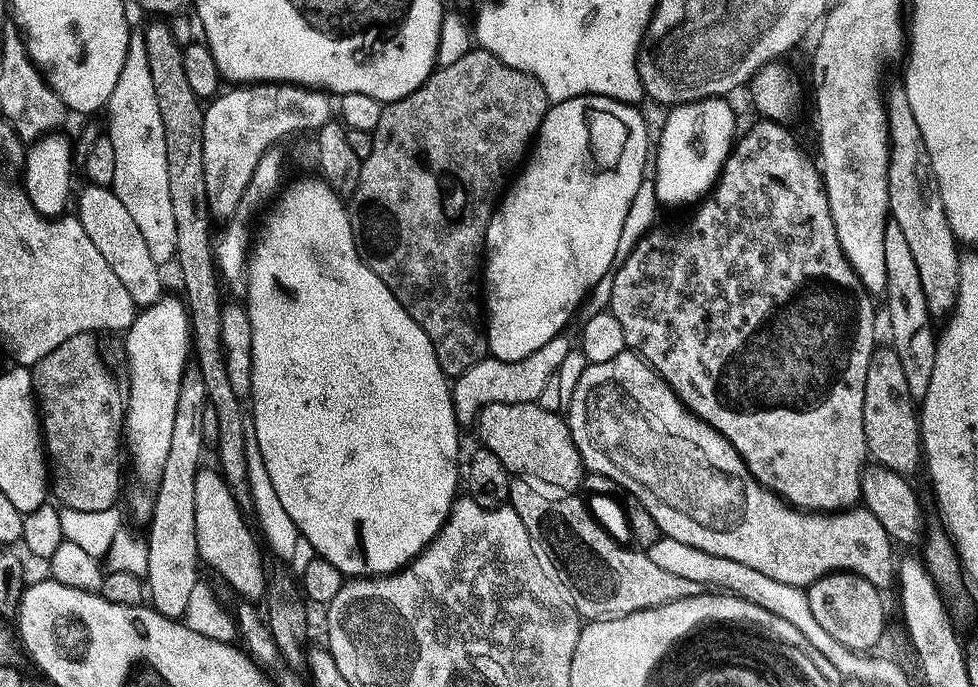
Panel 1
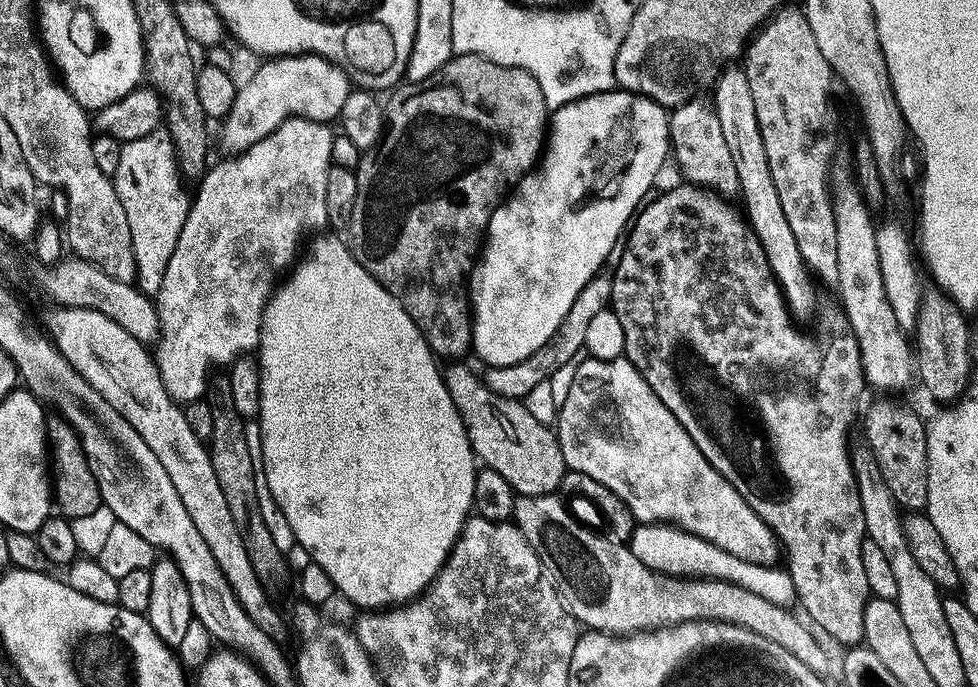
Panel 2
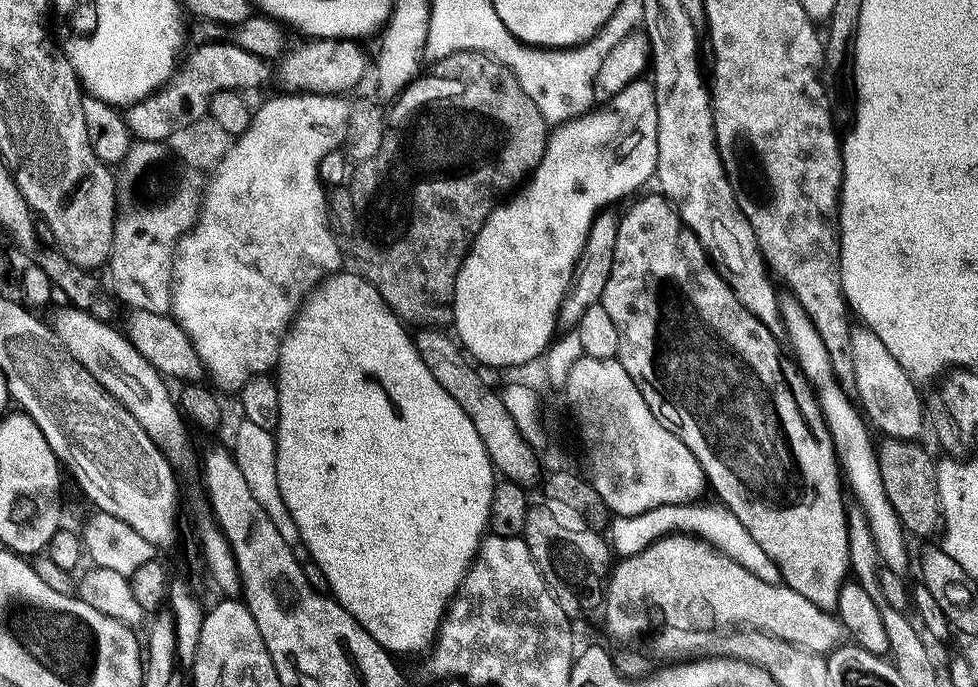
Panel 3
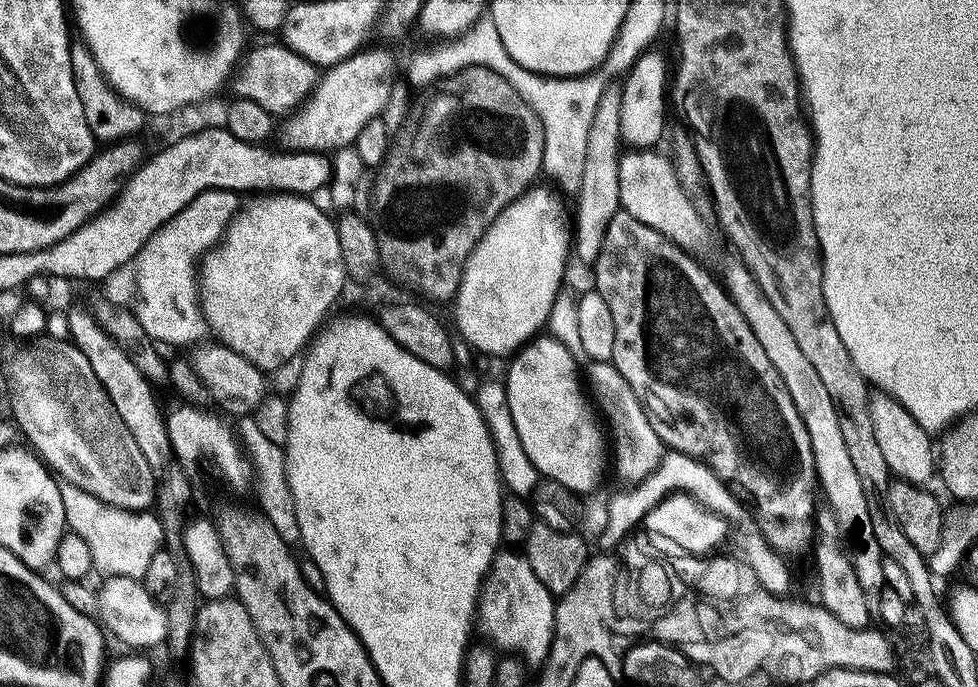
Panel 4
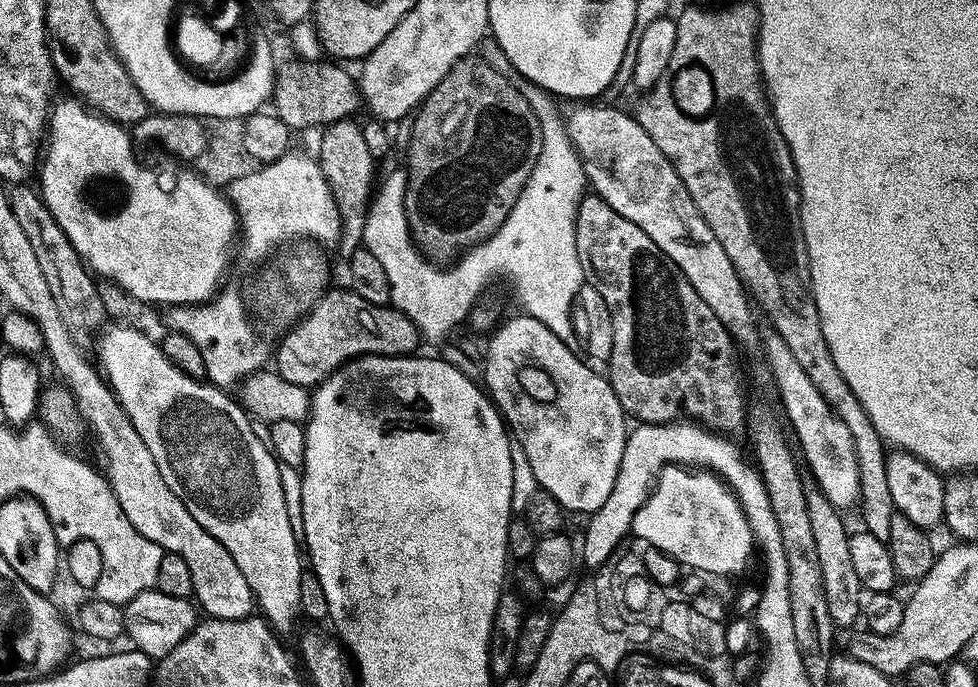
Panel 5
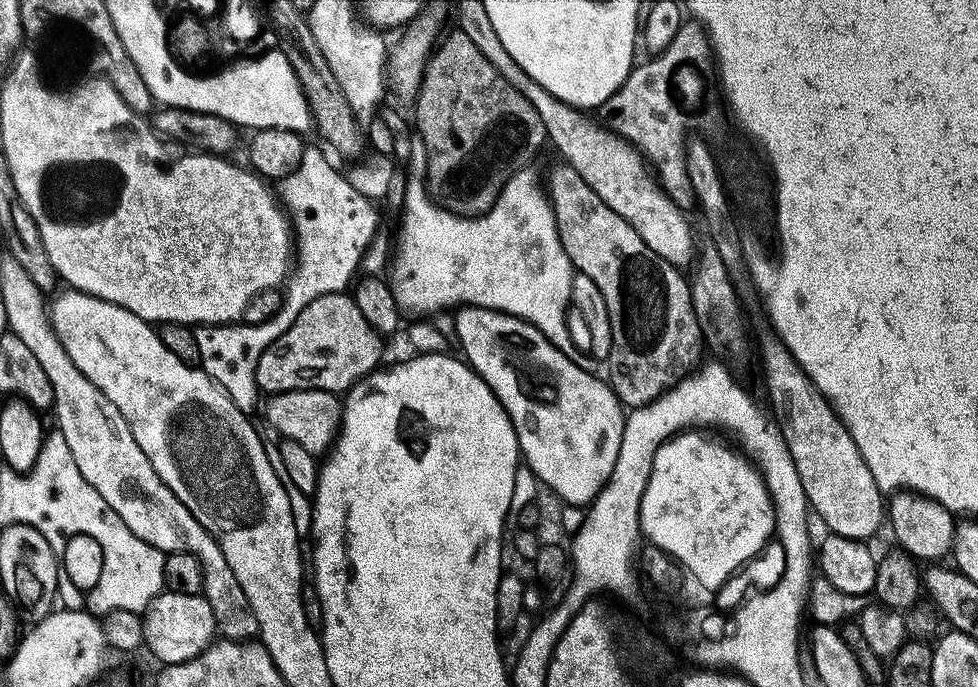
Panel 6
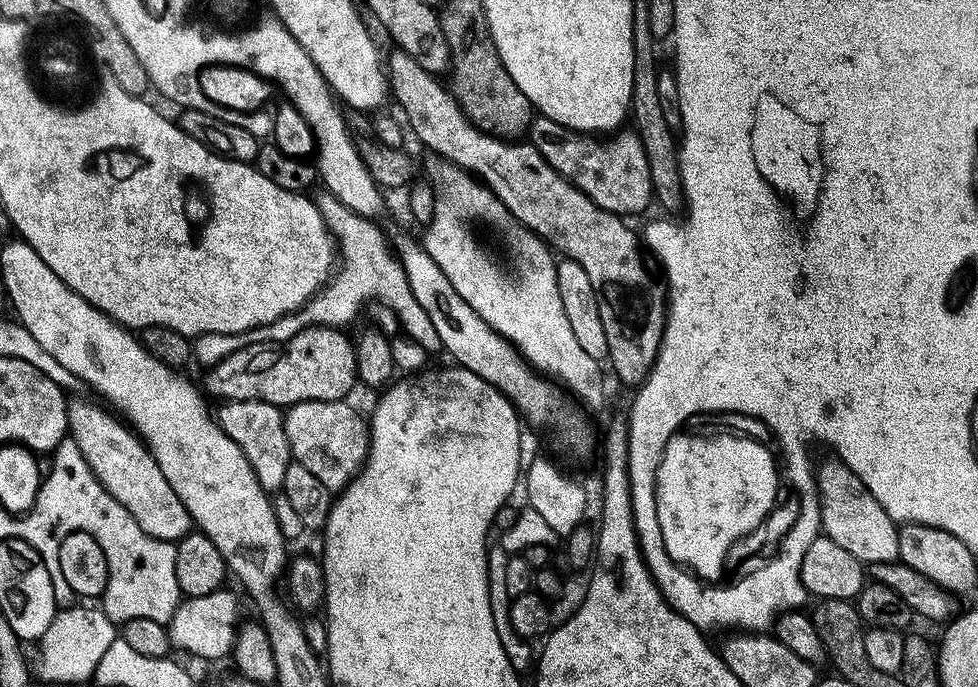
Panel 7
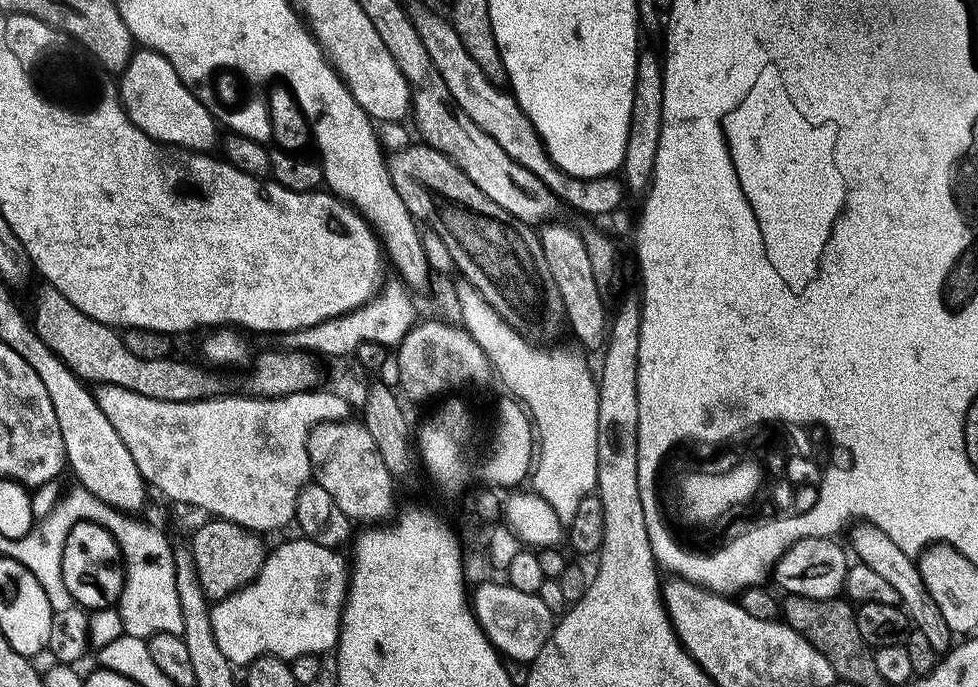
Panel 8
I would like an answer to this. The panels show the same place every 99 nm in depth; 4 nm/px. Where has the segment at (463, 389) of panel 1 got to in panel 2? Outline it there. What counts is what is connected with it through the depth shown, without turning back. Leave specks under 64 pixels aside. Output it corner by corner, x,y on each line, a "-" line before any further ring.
608,274
595,276
590,282
590,286
586,286
586,290
582,290
582,294
578,294
578,302
574,302
574,310
570,310
570,314
566,314
566,322
562,322
562,326
556,331
554,338
550,338
550,342
546,342
546,346
542,346
542,350
538,350
533,356
526,358
526,362
521,364
506,366
505,368
487,369
486,383
488,388
494,390
494,394
498,394
502,398
510,398
521,402
527,401
528,395
538,386
542,386
542,382
556,378
556,375
567,364
573,363
572,365
575,365
577,363
576,355
579,352
583,353
586,349
586,334
592,319
597,314
606,311
611,298
612,276

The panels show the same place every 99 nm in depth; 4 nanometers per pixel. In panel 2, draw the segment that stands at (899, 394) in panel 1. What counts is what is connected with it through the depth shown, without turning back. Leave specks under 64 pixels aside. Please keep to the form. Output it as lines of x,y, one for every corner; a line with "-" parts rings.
880,398
864,420
866,447
873,452
886,485
905,513
920,514
927,509
930,498
928,469
928,424
912,408
895,404
895,399

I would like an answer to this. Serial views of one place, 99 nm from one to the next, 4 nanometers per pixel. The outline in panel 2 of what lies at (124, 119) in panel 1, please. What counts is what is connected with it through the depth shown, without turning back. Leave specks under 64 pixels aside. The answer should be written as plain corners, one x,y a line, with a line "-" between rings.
159,130
141,140
125,143
122,150
122,162
118,166
118,174
114,177
114,183
118,190
118,198
122,198
122,206
126,210
126,218
130,218
130,238
134,242
134,258
136,259
136,284
145,296
155,298
160,295
162,290
162,281
166,278
166,270
170,266
170,258
174,258
174,250
178,246
178,238
182,238
182,230
186,226
186,218
190,207
190,192
188,196
187,190
184,189
186,184
180,174
180,163
176,161
176,148
173,146
172,137
168,135
167,131

